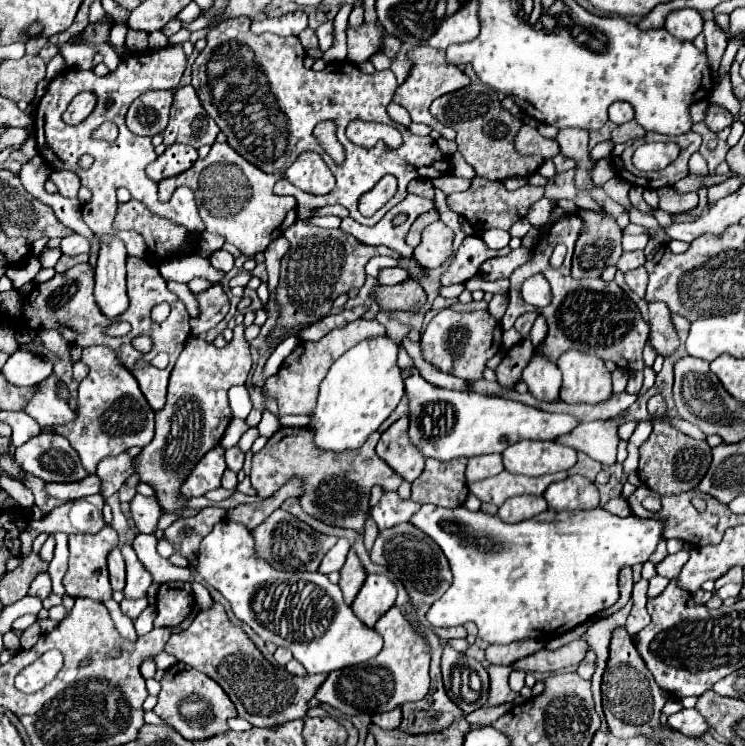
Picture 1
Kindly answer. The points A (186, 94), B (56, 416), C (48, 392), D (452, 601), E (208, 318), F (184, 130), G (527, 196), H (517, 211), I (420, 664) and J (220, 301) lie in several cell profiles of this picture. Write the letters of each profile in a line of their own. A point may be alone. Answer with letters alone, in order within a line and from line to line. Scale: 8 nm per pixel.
A F
B C
D
E J
G H
I

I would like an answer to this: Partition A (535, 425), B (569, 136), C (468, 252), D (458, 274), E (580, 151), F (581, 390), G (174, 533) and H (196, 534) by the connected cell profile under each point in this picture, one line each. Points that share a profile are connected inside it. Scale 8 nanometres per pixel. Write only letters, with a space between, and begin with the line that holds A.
A
B E
C D
F
G H

